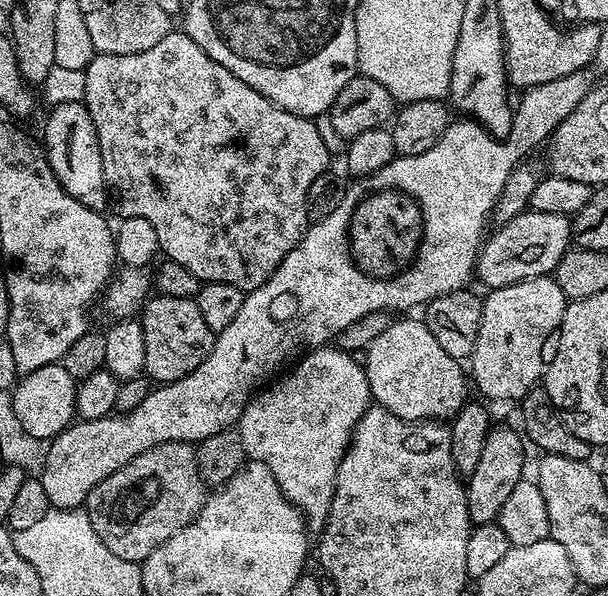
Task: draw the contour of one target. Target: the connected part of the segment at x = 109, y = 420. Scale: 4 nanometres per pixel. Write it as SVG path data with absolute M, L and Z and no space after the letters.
M457 118L450 123L448 130L443 134L443 138L439 138L439 142L435 142L435 146L431 146L431 150L423 150L423 154L415 154L414 156L397 156L387 166L375 170L370 176L354 179L352 181L354 184L350 188L348 185L344 189L339 206L335 206L334 212L327 214L327 218L310 223L301 241L298 242L297 248L291 250L291 254L287 254L287 258L283 258L283 262L274 270L271 278L267 282L263 282L263 286L259 286L255 291L246 295L235 322L231 322L231 326L227 326L227 330L216 333L211 354L195 371L188 372L183 378L179 378L170 384L154 387L143 398L143 402L130 412L110 414L98 420L78 419L50 440L50 453L47 454L46 465L43 466L39 475L39 479L43 482L43 490L47 490L50 505L55 508L81 508L86 498L91 494L91 490L95 490L95 486L99 486L99 482L103 482L103 478L107 478L111 474L115 474L115 470L127 466L127 462L131 462L131 458L135 458L163 442L175 442L176 440L200 442L206 440L211 434L219 434L232 429L240 421L245 405L249 403L255 390L260 389L270 379L268 376L284 360L290 359L289 361L292 361L302 349L309 350L328 345L341 331L346 330L347 326L351 326L353 322L358 322L364 315L371 315L373 312L388 313L392 310L391 308L418 307L417 309L420 309L430 300L434 300L436 296L442 296L448 292L462 291L468 285L465 283L468 282L469 276L471 280L474 275L477 266L477 254L480 252L482 243L487 236L485 223L488 222L489 216L491 220L494 215L497 200L503 190L503 182L507 182L513 161L514 156L511 154L511 150L507 150L507 146L502 141L493 139L490 132L486 128L482 128L477 121Z

